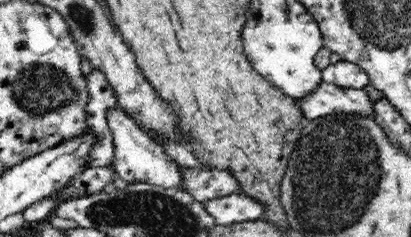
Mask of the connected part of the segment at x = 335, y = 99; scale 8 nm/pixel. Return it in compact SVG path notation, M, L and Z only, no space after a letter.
M323 79L317 86L301 98L293 98L293 104L303 113L306 119L316 119L320 116L336 114L338 112L354 112L372 117L374 102L368 96L368 91L363 89L341 88L338 85L326 83Z

